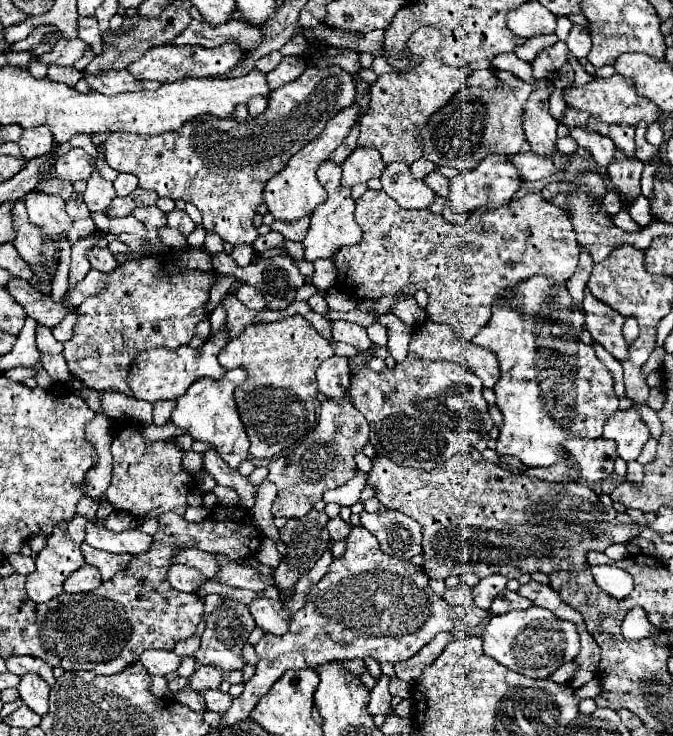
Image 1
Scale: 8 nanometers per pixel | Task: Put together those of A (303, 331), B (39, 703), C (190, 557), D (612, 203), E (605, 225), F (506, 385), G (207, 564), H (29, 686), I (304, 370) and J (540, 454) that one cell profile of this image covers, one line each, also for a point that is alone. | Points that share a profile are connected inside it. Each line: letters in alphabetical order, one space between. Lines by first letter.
A I
B H
C G
D
E
F J

